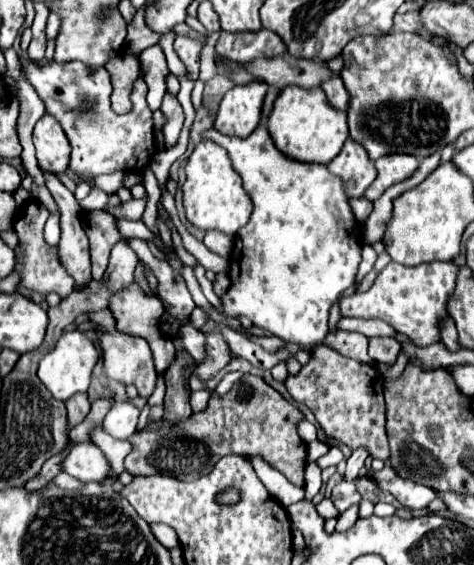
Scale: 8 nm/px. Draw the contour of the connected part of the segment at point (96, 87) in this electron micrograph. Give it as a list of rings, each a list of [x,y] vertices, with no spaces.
[[[19,57],[19,63],[21,63],[23,77],[33,85],[33,89],[37,91],[37,95],[45,103],[45,111],[49,115],[53,115],[61,123],[63,131],[67,133],[67,139],[73,147],[69,169],[75,175],[79,175],[79,177],[97,177],[101,173],[143,171],[143,169],[149,167],[149,163],[153,161],[153,155],[157,153],[157,143],[155,143],[155,135],[153,135],[151,111],[149,111],[147,101],[145,101],[147,85],[145,85],[141,75],[133,83],[133,91],[131,91],[133,109],[131,109],[131,113],[117,115],[111,109],[111,101],[109,101],[109,97],[111,97],[111,79],[109,79],[109,73],[107,73],[105,67],[87,69],[87,65],[83,65],[79,61],[71,61],[71,63],[35,63],[35,61],[23,59],[23,57]]]

